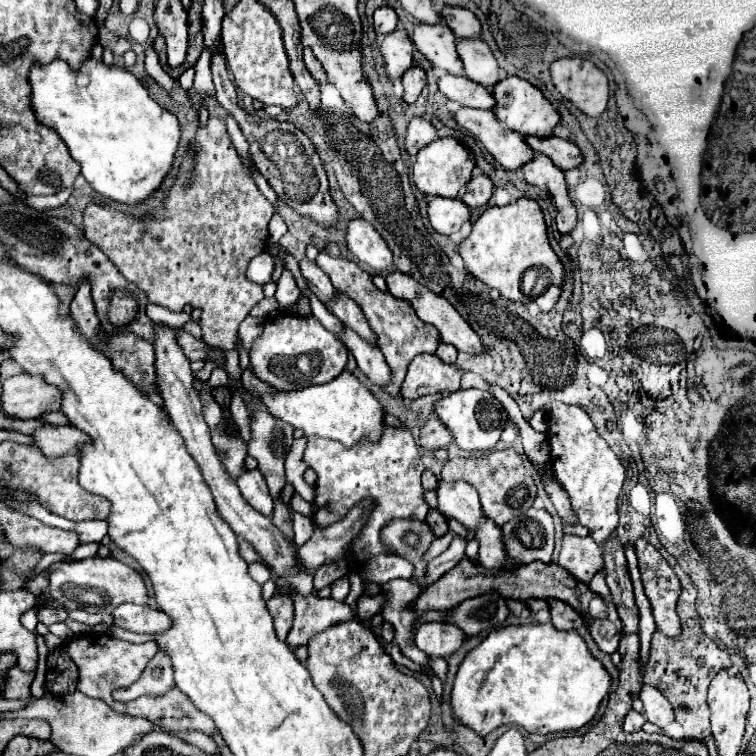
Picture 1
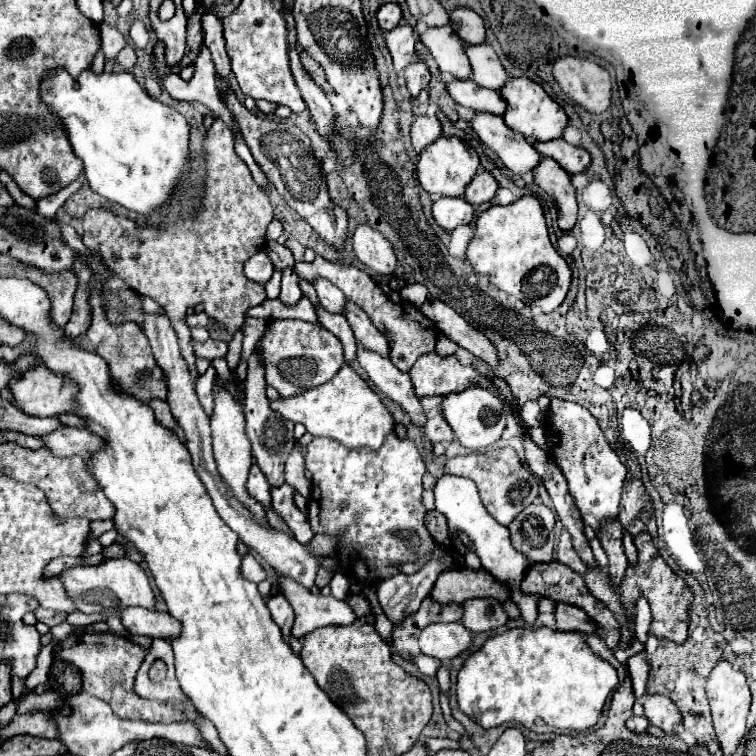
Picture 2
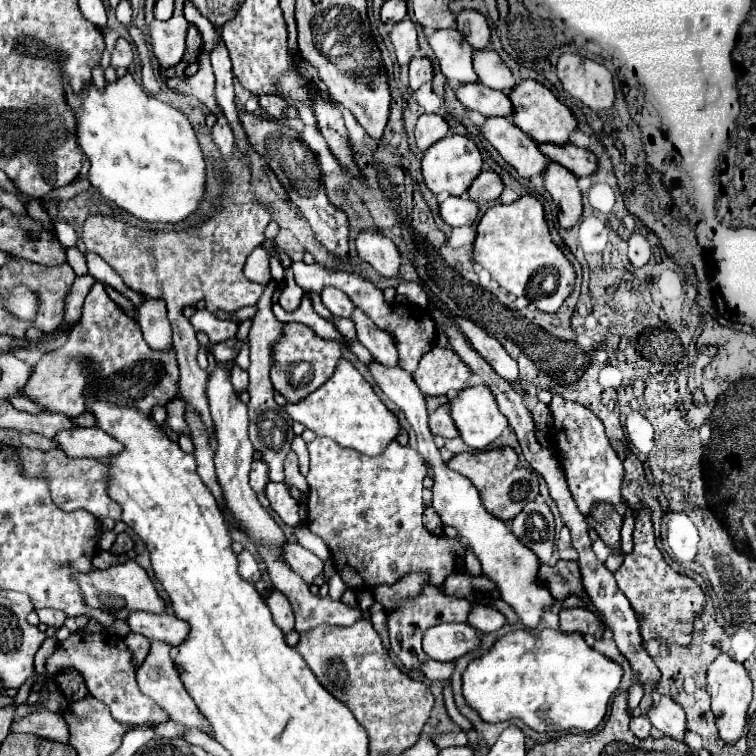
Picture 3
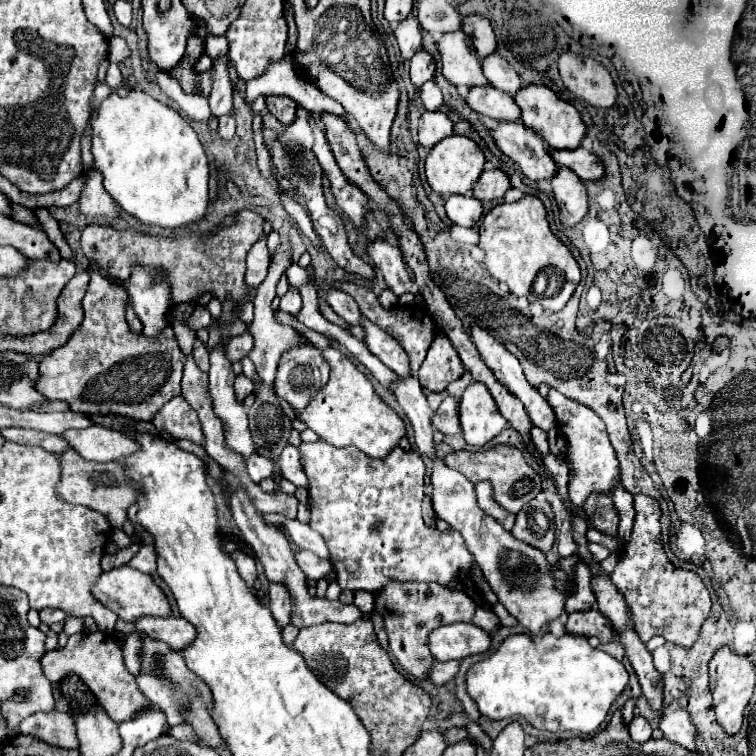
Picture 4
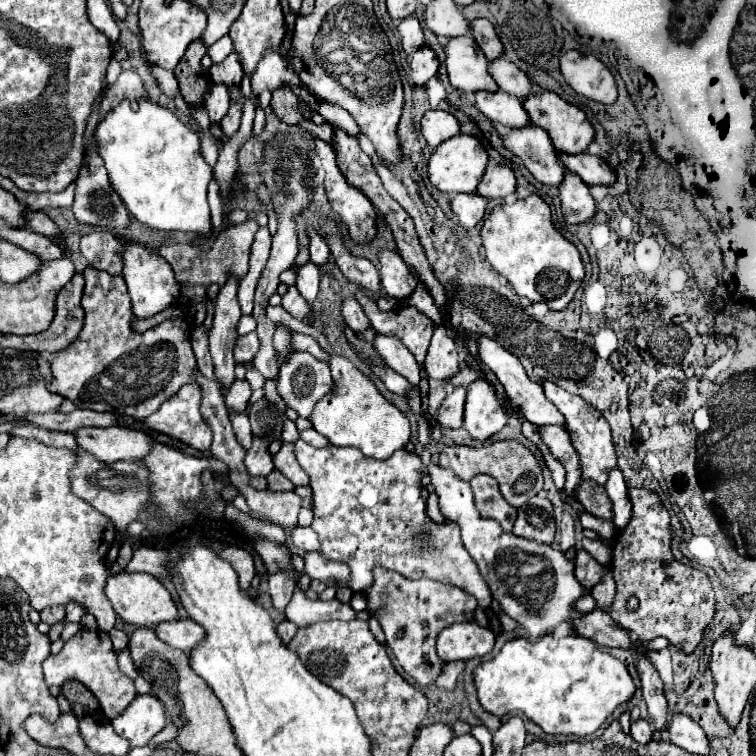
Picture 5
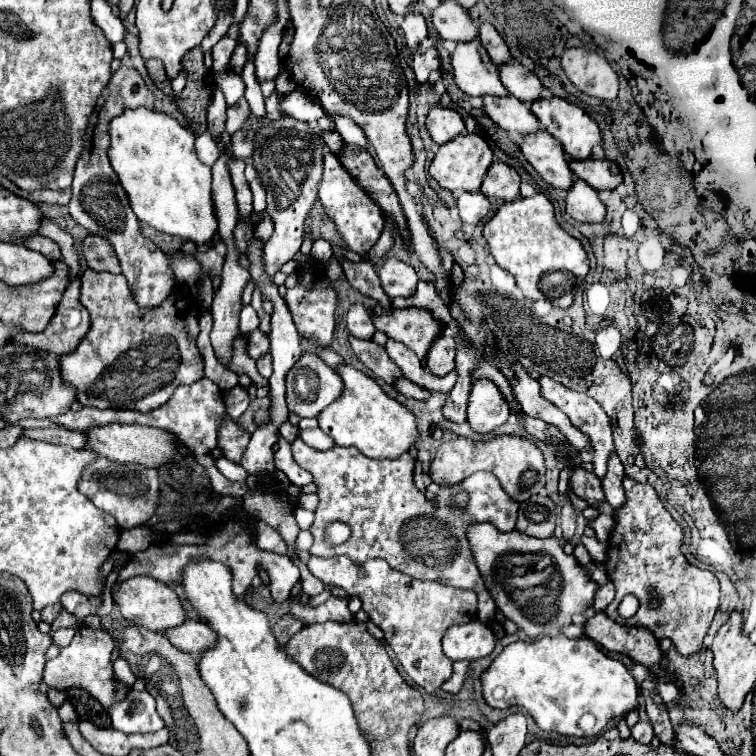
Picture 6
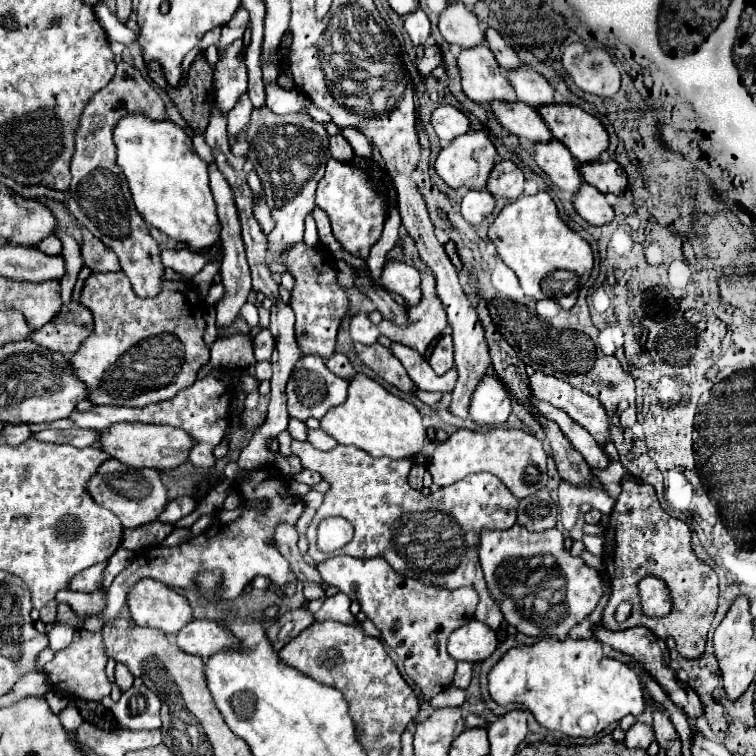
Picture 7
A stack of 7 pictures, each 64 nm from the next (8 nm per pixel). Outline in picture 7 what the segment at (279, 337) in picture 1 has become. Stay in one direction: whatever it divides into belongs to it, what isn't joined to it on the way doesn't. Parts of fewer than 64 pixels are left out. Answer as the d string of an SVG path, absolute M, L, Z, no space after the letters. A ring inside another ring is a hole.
M308 354L308 356L302 356L298 362L296 362L296 368L292 370L292 376L288 380L288 386L286 386L286 394L288 394L288 412L292 418L298 418L298 420L308 420L310 416L314 418L320 418L328 412L328 408L336 406L336 404L342 404L346 400L346 390L348 390L348 380L332 374L324 360L316 354Z

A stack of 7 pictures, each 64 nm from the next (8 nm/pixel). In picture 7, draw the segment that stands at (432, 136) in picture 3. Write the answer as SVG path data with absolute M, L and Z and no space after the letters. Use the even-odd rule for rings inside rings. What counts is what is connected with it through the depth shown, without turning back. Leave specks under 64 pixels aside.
M450 104L438 106L432 112L430 124L432 124L436 136L440 138L440 142L444 142L444 144L452 142L456 136L460 136L460 134L464 134L464 132L470 130L468 118L458 108L454 108Z

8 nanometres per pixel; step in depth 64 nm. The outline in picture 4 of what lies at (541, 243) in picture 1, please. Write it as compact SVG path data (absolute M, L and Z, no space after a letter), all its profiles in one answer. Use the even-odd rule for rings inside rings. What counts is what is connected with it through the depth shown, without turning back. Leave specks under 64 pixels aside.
M524 196L512 204L494 206L480 224L480 242L478 246L484 250L484 266L492 274L492 278L504 282L510 292L516 296L526 296L532 302L532 288L538 274L546 274L546 290L544 298L552 298L552 312L564 308L572 292L580 282L580 268L572 256L572 252L550 232L544 204L536 196ZM550 268L550 270L546 270ZM556 278L564 278L558 284ZM558 286L558 288L556 288Z

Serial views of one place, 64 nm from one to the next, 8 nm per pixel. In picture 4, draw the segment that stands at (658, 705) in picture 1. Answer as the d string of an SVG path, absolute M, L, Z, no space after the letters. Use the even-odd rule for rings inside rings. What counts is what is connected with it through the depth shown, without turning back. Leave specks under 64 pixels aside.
M664 704L658 718L658 728L664 732L666 740L676 742L688 750L694 750L696 728L692 728L690 716L684 708L672 708L670 704Z

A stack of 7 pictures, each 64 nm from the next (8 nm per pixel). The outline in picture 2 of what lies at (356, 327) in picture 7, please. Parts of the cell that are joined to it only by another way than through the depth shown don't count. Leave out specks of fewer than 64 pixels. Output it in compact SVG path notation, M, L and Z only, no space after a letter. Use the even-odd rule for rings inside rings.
M316 278L316 280L312 280L312 284L314 284L314 288L316 288L316 294L318 294L320 304L322 304L328 312L334 312L334 314L344 312L346 296L344 296L332 282L328 282L326 278Z

